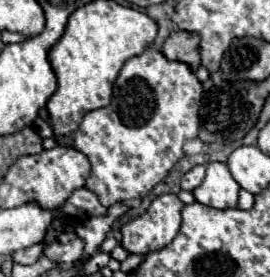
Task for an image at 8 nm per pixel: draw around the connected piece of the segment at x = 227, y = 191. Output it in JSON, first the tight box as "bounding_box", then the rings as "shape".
{"bounding_box":[193,163,239,209],"shape":[[[209,163],[203,183],[193,191],[195,201],[213,209],[237,207],[239,183],[231,177],[225,163]]]}

